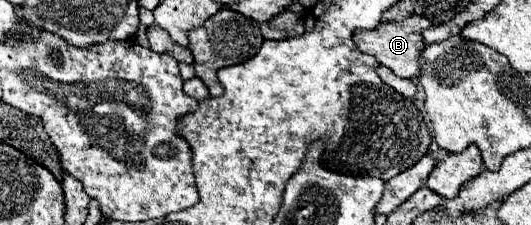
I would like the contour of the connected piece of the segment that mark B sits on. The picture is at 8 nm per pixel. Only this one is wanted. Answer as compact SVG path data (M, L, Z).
M407 16L405 20L399 20L399 22L381 22L373 30L357 30L353 34L353 42L357 44L357 48L363 54L375 56L375 60L379 64L387 66L397 76L413 78L413 76L419 74L419 68L421 68L419 56L421 56L421 50L425 48L423 38L421 38L421 30L425 30L429 26L431 26L431 22L423 16Z

